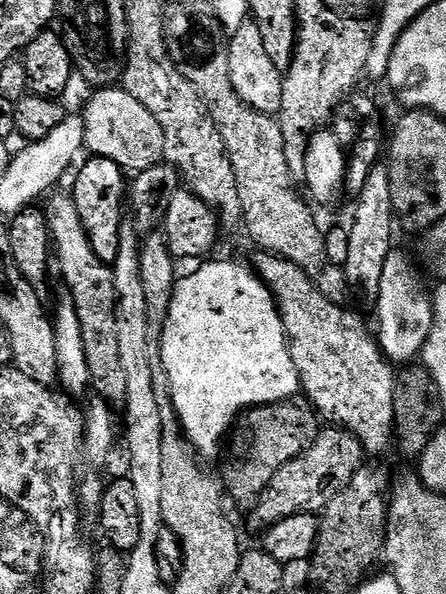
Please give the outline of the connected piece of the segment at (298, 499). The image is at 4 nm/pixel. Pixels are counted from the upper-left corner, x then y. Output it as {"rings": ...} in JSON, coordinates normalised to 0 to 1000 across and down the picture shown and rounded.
{"rings":[[[751,717],[720,719],[709,742],[684,761],[668,764],[668,771],[641,778],[641,785],[632,785],[632,791],[623,791],[623,798],[614,798],[614,805],[605,805],[596,825],[576,838],[574,847],[563,850],[567,886],[601,889],[608,882],[630,880],[628,884],[635,884],[646,879],[635,879],[635,875],[646,875],[652,869],[673,869],[679,862],[702,862],[702,865],[724,862],[726,854],[740,845],[740,838],[749,838],[749,832],[767,827],[785,811],[785,805],[794,805],[798,793],[818,779],[816,773],[821,773],[816,753],[787,727]]]}

